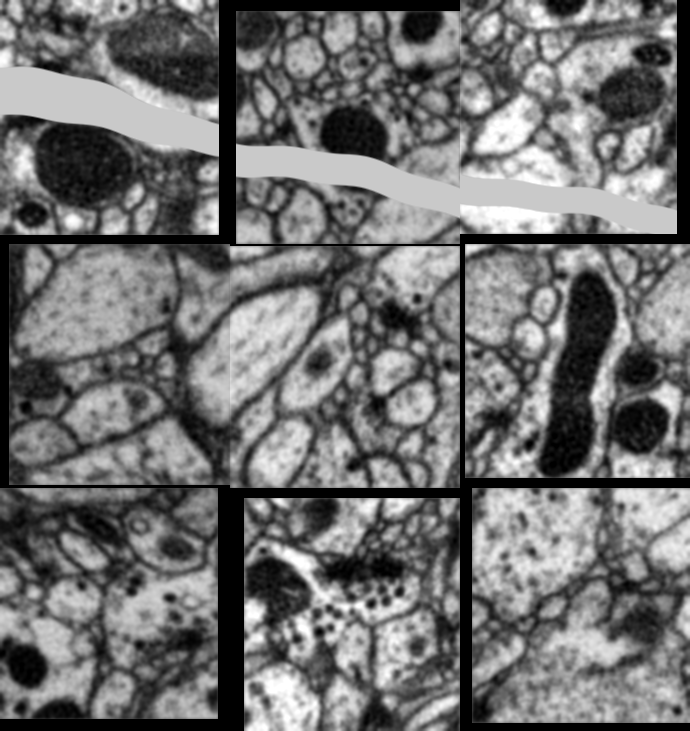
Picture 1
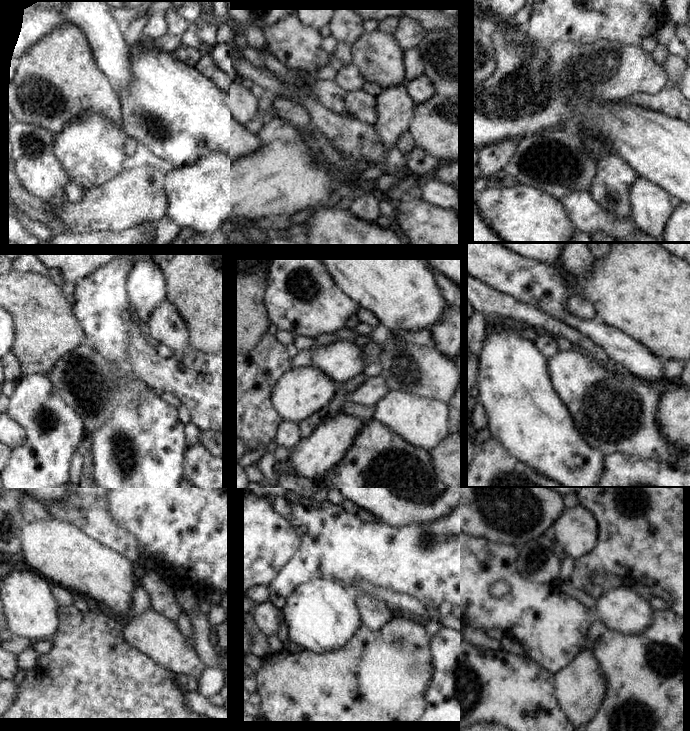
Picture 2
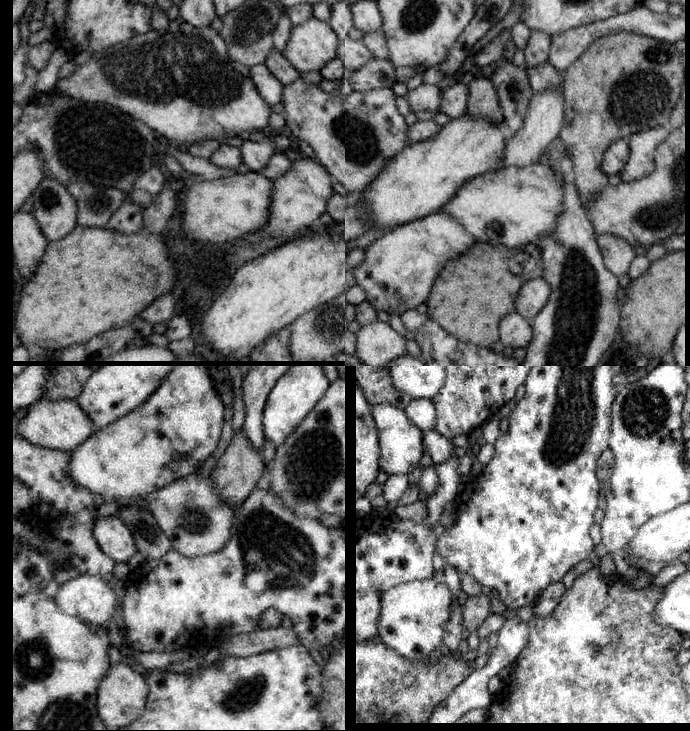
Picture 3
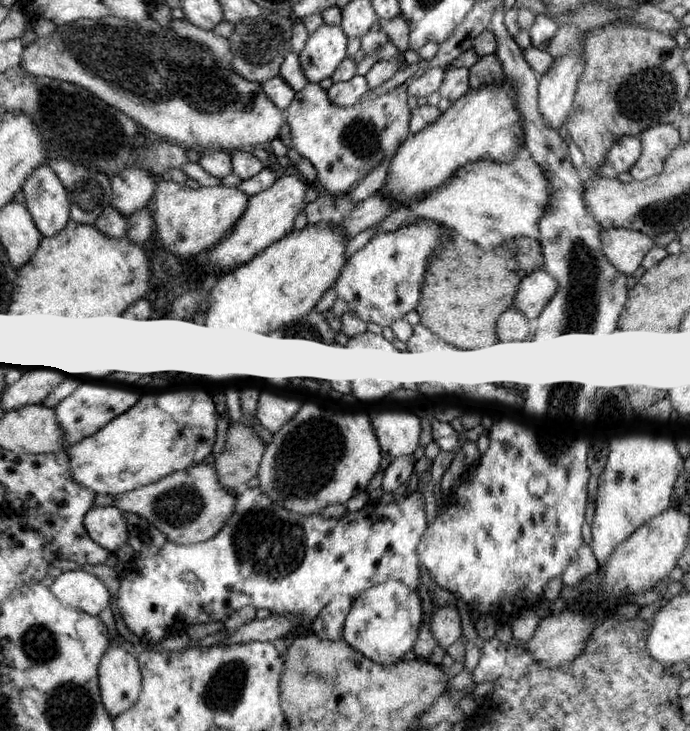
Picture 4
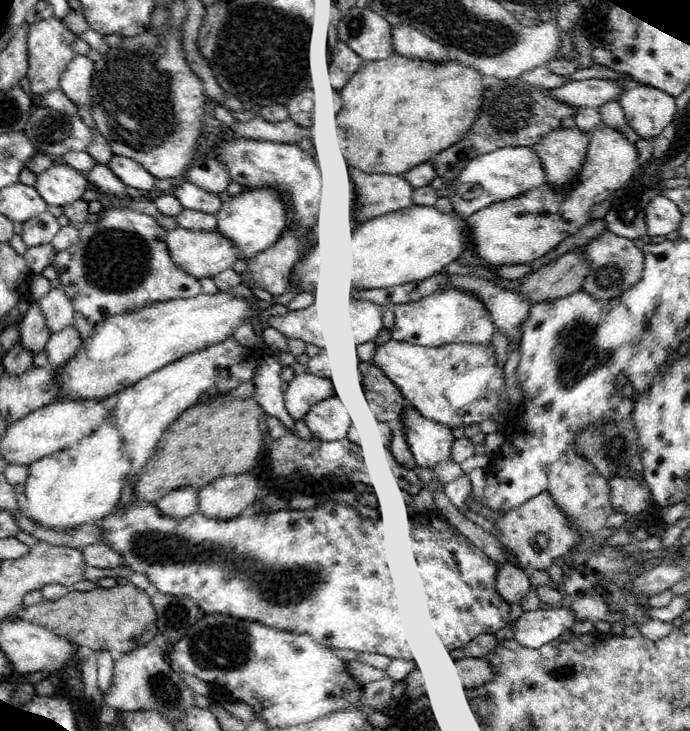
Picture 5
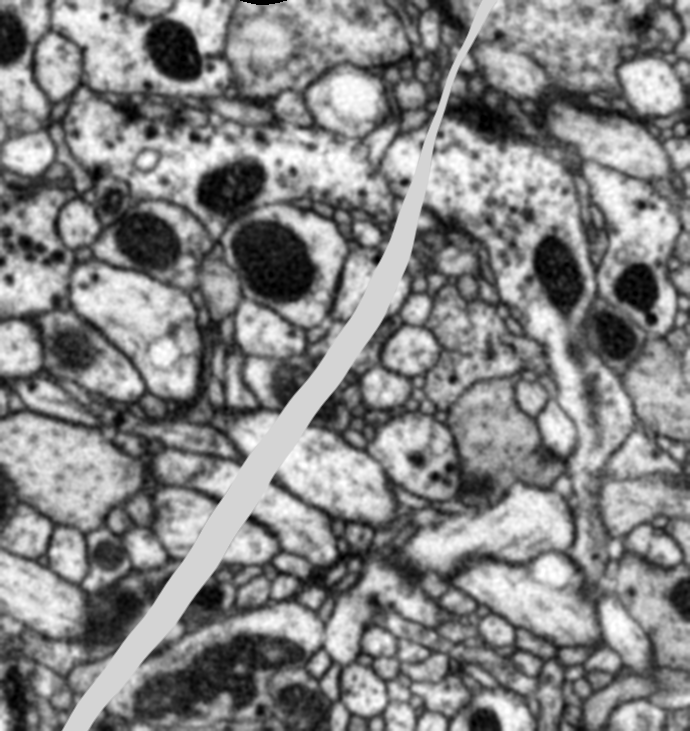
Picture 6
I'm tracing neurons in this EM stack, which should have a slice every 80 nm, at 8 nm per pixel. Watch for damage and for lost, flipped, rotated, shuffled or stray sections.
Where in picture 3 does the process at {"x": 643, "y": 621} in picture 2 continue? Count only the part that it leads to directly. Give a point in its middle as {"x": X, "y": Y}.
{"x": 87, "y": 599}

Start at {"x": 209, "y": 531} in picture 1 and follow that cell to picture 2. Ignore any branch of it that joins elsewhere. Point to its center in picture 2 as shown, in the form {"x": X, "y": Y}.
{"x": 453, "y": 466}

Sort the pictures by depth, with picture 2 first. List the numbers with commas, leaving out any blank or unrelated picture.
2, 6, 4, 3, 1, 5

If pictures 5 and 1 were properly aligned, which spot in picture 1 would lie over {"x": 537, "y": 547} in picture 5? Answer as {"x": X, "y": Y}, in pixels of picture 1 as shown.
{"x": 428, "y": 642}

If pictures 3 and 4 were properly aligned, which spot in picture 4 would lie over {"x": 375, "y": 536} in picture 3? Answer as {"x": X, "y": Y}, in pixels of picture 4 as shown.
{"x": 366, "y": 532}

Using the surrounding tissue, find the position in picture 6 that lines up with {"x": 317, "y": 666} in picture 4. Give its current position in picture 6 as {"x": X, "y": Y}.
{"x": 276, "y": 66}

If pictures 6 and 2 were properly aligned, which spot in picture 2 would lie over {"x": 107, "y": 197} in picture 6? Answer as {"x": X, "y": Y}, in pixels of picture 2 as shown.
{"x": 543, "y": 554}

